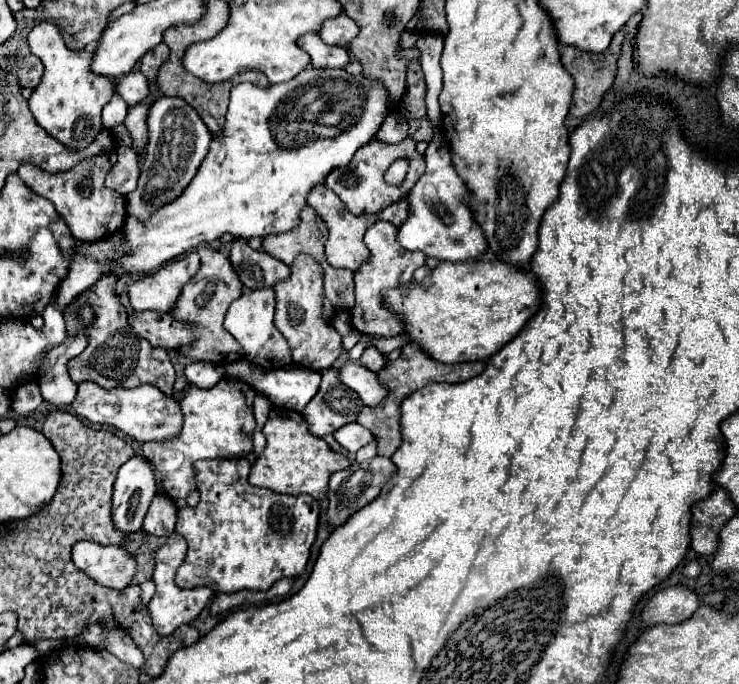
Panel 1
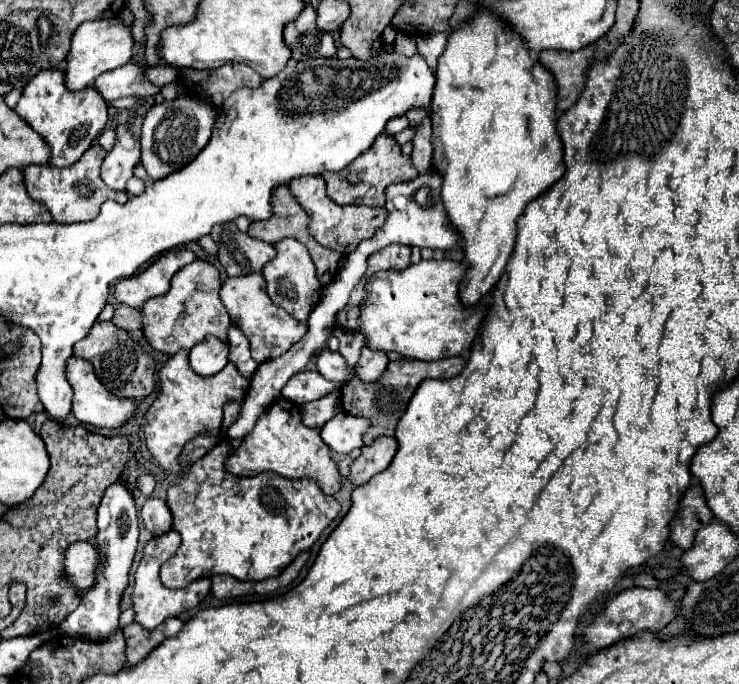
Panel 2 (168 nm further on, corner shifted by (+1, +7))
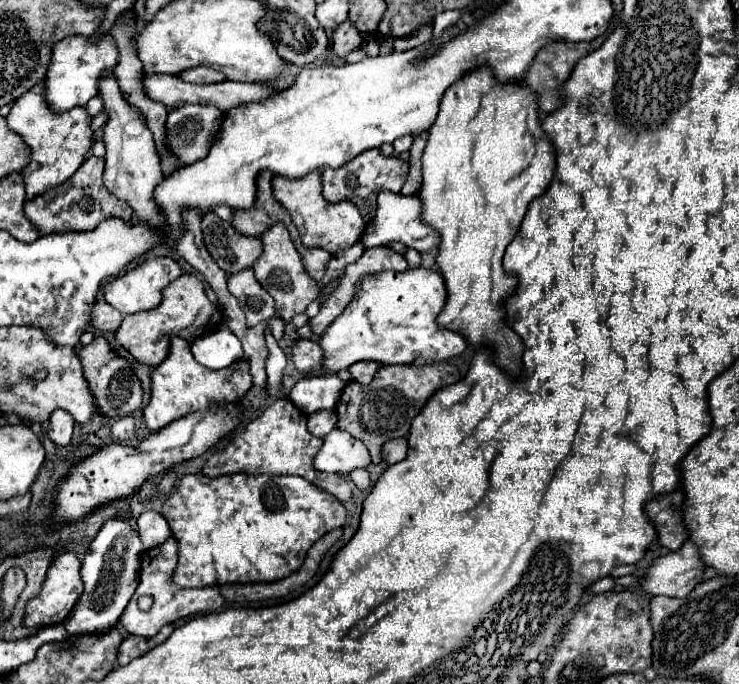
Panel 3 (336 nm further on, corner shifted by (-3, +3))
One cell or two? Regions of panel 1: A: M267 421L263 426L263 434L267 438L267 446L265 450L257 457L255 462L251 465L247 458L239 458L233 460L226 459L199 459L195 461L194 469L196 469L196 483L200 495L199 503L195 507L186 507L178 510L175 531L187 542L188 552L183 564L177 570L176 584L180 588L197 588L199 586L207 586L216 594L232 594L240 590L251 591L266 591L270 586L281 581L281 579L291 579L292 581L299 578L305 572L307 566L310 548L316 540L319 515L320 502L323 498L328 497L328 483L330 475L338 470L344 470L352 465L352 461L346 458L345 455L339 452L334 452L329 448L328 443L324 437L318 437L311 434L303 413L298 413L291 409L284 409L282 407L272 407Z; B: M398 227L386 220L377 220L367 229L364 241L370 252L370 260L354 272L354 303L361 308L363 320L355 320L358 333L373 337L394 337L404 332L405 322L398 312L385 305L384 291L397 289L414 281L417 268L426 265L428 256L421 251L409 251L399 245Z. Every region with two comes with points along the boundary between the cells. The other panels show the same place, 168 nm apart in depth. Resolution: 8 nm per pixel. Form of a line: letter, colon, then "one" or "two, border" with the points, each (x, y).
A: two, border (251, 465), (247, 480), (252, 485), (276, 493), (306, 493), (318, 501)
B: one

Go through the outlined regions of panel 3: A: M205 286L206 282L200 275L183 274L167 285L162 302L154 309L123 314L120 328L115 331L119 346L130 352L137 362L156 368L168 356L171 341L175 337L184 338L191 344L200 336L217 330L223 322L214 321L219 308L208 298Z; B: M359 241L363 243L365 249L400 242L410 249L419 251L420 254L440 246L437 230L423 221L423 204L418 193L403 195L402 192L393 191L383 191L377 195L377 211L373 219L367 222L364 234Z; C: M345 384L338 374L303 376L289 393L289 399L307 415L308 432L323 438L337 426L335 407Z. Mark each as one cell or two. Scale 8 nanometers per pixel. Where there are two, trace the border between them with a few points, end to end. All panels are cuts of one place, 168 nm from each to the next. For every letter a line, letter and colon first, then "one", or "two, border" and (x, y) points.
A: one
B: one
C: two, border (334, 410), (319, 409), (307, 415)

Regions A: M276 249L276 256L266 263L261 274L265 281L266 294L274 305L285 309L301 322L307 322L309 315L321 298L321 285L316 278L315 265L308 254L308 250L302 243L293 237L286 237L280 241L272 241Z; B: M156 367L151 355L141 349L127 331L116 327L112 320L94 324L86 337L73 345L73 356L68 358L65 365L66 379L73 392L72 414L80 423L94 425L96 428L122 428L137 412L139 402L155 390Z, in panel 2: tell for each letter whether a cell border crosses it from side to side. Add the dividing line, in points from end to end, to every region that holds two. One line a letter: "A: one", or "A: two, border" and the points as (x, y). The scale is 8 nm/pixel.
A: one
B: two, border (72, 356), (87, 360), (92, 365), (96, 378), (113, 394), (138, 402)

